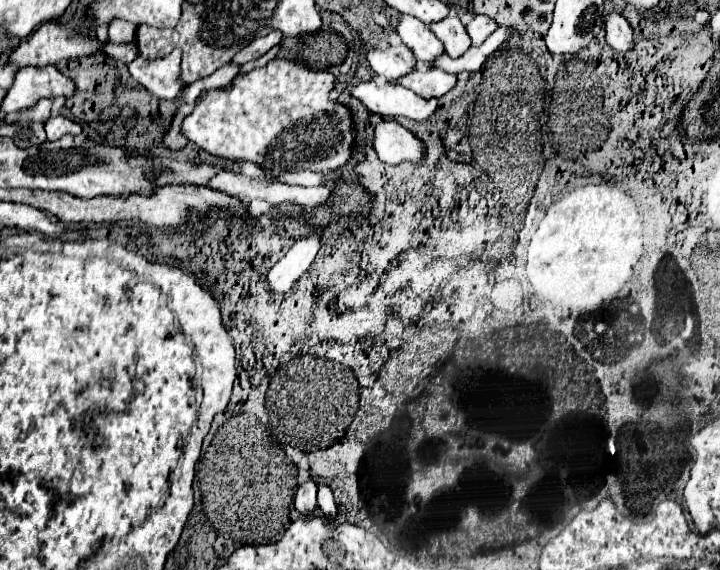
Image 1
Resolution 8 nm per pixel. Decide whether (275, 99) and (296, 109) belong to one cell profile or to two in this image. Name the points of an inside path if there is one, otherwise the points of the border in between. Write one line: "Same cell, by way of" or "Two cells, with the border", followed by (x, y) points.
Same cell, by way of (290, 102)

